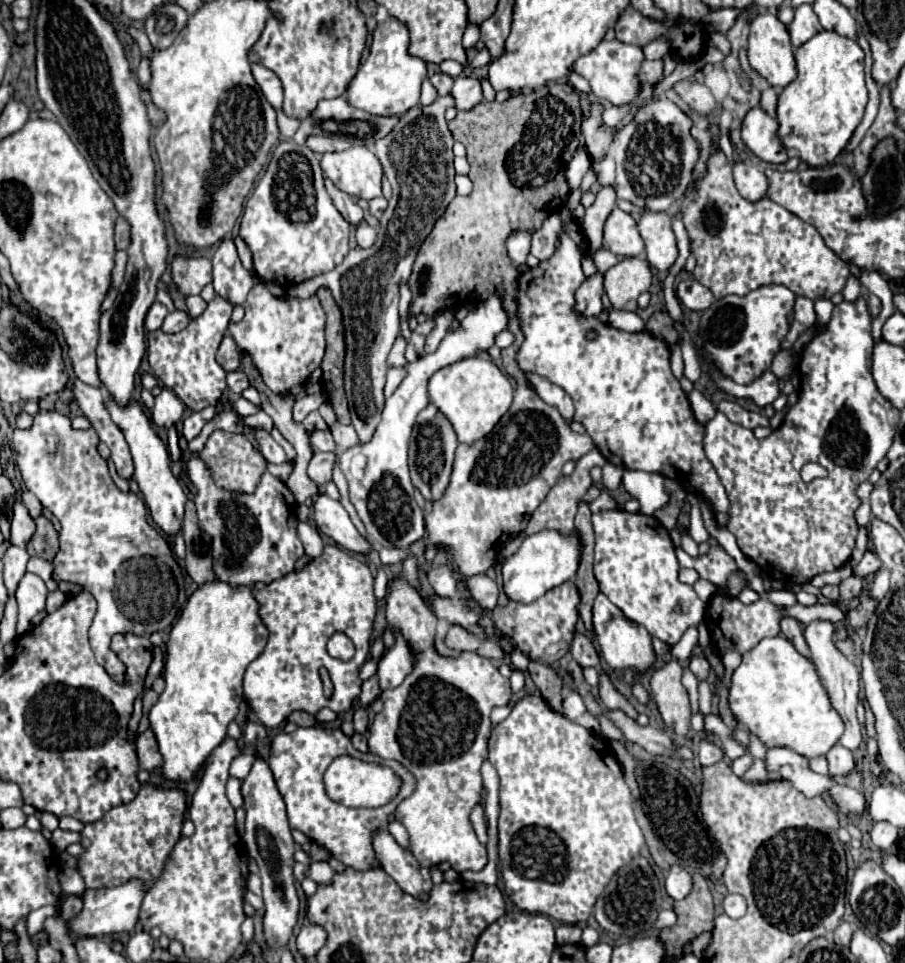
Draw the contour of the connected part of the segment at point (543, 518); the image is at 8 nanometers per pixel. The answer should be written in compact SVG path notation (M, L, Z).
M594 448L590 454L584 454L578 462L576 468L570 476L560 476L558 484L550 490L550 494L544 498L544 502L538 506L538 510L532 514L526 532L528 534L536 534L540 530L558 530L562 534L570 534L574 530L574 516L578 510L578 500L586 494L586 490L592 486L592 478L590 478L590 470L596 464L606 464L606 460L600 456L600 452Z

